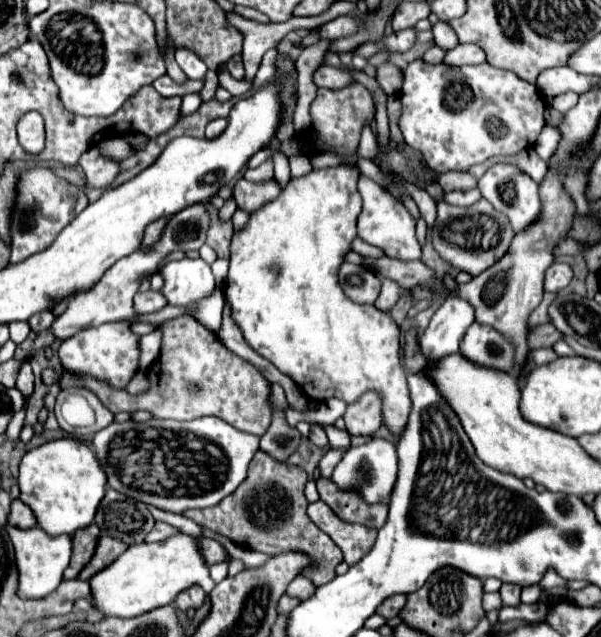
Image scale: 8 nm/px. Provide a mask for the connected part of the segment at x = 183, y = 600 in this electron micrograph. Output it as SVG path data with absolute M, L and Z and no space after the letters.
M191 587L191 591L183 591L183 595L179 595L175 603L183 613L187 609L199 609L205 603L205 591L199 591L199 587Z

